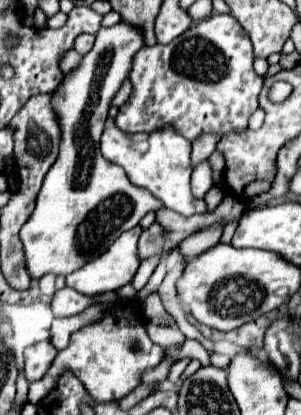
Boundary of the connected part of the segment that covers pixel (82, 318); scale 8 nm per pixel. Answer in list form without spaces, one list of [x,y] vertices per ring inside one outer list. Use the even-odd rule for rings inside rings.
[[[89,306],[87,310],[69,316],[69,318],[55,318],[53,326],[51,326],[51,342],[57,350],[63,350],[69,344],[69,334],[75,330],[79,330],[83,324],[91,324],[91,320],[99,320],[99,316],[103,316],[103,312],[109,312],[109,306]]]

